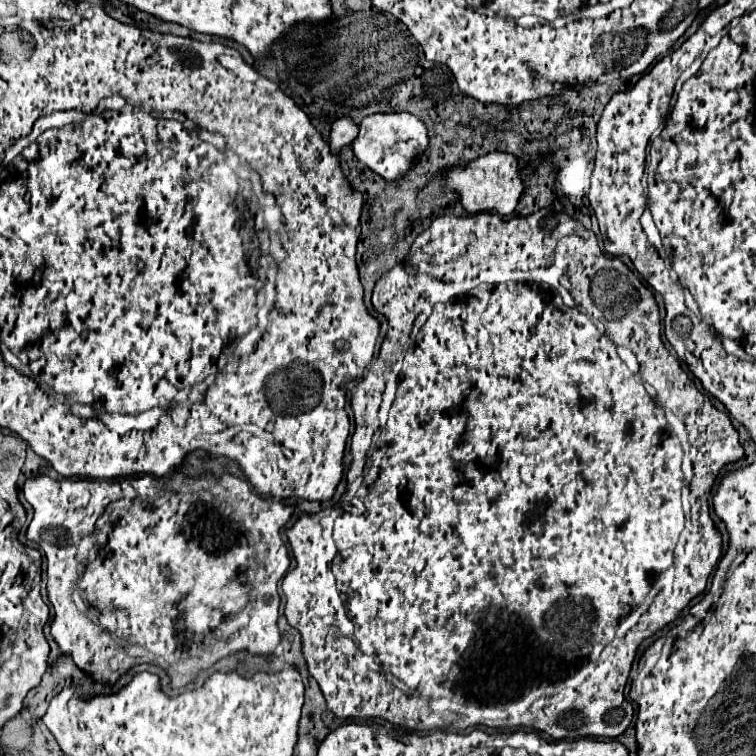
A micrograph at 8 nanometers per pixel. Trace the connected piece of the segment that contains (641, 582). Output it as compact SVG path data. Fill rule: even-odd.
M540 209L540 211L536 211L536 213L532 213L532 215L528 215L528 217L500 217L500 215L492 215L492 213L470 213L470 215L462 215L462 217L456 217L456 215L444 215L444 217L438 217L438 219L434 219L434 223L432 223L432 225L430 225L430 227L428 227L428 229L426 229L426 231L424 231L424 233L420 233L420 235L418 235L418 237L416 237L416 239L414 239L414 243L412 243L412 247L410 247L410 253L408 253L408 257L406 257L406 261L404 261L404 263L398 263L398 265L394 265L394 267L392 267L392 269L388 269L388 271L386 271L386 273L382 273L382 275L380 275L380 279L378 279L378 281L376 281L376 285L374 285L374 293L372 293L372 307L374 307L374 309L376 309L376 311L378 311L378 313L382 313L382 315L384 315L384 317L386 317L386 319L388 319L388 331L386 331L386 337L384 337L384 341L382 341L382 345L381 345L381 349L380 349L380 353L379 353L379 358L378 358L378 359L383 359L383 358L388 358L388 357L389 357L389 355L390 355L390 354L393 354L393 353L394 353L394 349L395 349L395 350L396 350L396 351L398 351L398 350L401 350L401 349L402 349L402 343L405 343L405 342L406 342L406 341L407 341L407 339L408 339L408 337L410 337L410 333L412 333L412 325L414 325L414 321L416 321L416 317L418 317L418 315L420 315L420 313L422 313L422 311L424 311L424 307L426 307L426 303L428 303L428 301L430 301L430 305L434 305L434 303L436 303L436 304L435 304L435 305L434 305L434 306L433 306L433 310L432 310L432 314L431 314L431 315L430 315L430 317L429 317L429 318L428 318L428 320L427 320L427 321L426 321L426 323L425 323L425 324L424 324L424 325L423 325L423 326L422 326L422 327L421 327L421 329L420 329L420 331L419 331L419 333L418 333L418 335L416 335L416 339L414 339L414 343L412 343L412 355L406 355L406 359L404 359L404 365L402 365L402 371L400 371L400 379L398 379L398 389L396 389L396 392L393 392L393 391L392 391L392 392L385 392L385 386L384 386L384 389L381 389L381 388L380 388L380 386L379 386L379 388L377 388L377 385L376 385L376 388L375 388L375 387L374 387L374 380L373 380L373 379L371 379L371 377L370 377L370 375L368 375L368 374L367 374L367 373L366 373L366 374L365 374L365 375L364 375L364 376L363 376L363 377L362 377L362 378L361 378L361 379L360 379L360 380L359 380L359 382L358 382L358 381L357 381L357 382L355 382L355 384L354 384L354 386L352 386L352 387L351 387L351 389L350 389L350 393L349 393L349 396L350 396L350 407L351 407L351 409L352 409L352 411L353 411L353 414L354 414L354 420L355 420L355 430L354 430L354 433L353 433L353 435L352 435L352 443L351 443L351 446L350 446L350 452L351 452L351 455L352 455L352 456L353 456L353 458L352 458L352 462L351 462L351 464L350 464L350 465L349 465L349 466L348 466L348 467L347 467L347 472L346 472L346 475L345 475L345 477L346 477L346 480L347 480L347 482L348 482L348 483L347 483L347 487L346 487L346 492L345 492L345 494L344 494L344 495L343 495L343 497L342 497L342 498L341 498L341 500L340 500L340 501L339 501L339 503L338 503L338 505L337 505L337 506L336 506L336 507L334 507L334 508L333 508L333 507L332 507L332 508L329 508L329 509L324 509L324 510L322 510L322 511L323 511L323 512L322 512L322 511L321 511L321 512L320 512L320 513L318 513L318 514L307 514L307 513L305 513L305 514L303 514L303 515L302 515L302 516L301 516L301 517L299 517L299 518L298 518L298 521L296 521L296 525L294 525L294 527L292 527L292 529L288 529L288 531L286 531L286 535L288 535L288 539L290 539L290 547L292 547L292 551L294 551L294 557L296 557L296 569L294 569L294 571L290 571L290 573L288 573L288 575L286 575L286 577L284 577L284 581L282 581L282 589L284 589L284 593L286 593L286 611L284 611L284 613L286 613L286 619L288 619L288 623L290 623L290 625L292 625L292 627L294 627L294 629L298 629L298 631L300 631L300 635L302 635L302 653L304 653L304 659L306 659L306 665L308 665L308 673L310 673L310 675L312 675L312 677L314 677L314 679L316 679L316 683L318 683L318 685L320 685L320 689L322 689L322 691L324 691L324 697L326 697L326 701L328 701L328 705L330 705L330 707L328 707L328 709L330 709L330 711L332 711L332 713L334 713L334 715L336 715L336 717L340 717L340 719L350 719L350 717L382 717L382 719L386 719L386 721L390 721L390 723L393 723L393 724L394 724L394 725L396 725L396 726L400 726L400 727L404 727L404 729L406 729L406 731L432 731L432 729L442 729L442 731L446 731L446 729L452 729L452 727L456 727L456 729L468 729L468 727L476 727L476 725L486 725L486 727L528 727L528 729L534 729L534 731L542 731L542 733L548 733L548 735L550 735L550 737L552 737L552 739L556 739L556 741L560 741L560 739L582 739L582 737L618 737L618 735L620 735L620 733L624 733L624 729L626 729L626 727L628 727L628 725L630 725L630 721L632 721L632 717L634 717L634 709L632 709L632 705L630 705L630 703L628 703L628 701L626 701L626 699L624 699L624 687L626 687L626 681L628 681L628 675L630 675L630 669L632 669L632 661L634 661L634 655L636 655L636 649L638 649L638 645L640 645L640 643L642 643L642 641L644 641L644 639L646 639L646 637L652 637L652 635L654 635L654 633L658 633L658 631L660 631L660 629L664 629L664 627L666 627L666 625L668 625L668 623L672 623L672 621L674 621L674 619L676 619L676 617L678 617L678 613L680 613L680 611L682 611L682 609L684 609L684 607L686 607L686 605L688 605L688 603L690 603L690 601L692 601L692 599L694 599L694 597L696 597L696 595L700 595L700 593L702 593L702 591L704 591L704 589L706 589L706 581L708 581L708 575L710 575L710 571L712 571L712 569L714 569L714 565L716 565L716 563L718 563L718 557L720 557L720 553L722 553L722 549L720 549L720 535L718 535L718 531L716 531L716 527L714 527L714 523L712 523L712 519L710 519L710 513L708 513L708 493L710 493L710 489L712 489L712 483L714 483L714 479L716 479L716 477L718 477L718 471L720 471L720 469L722 469L722 467L724 467L724 465L726 465L726 463L734 463L734 461L738 461L738 459L740 459L740 457L742 457L742 455L744 455L744 449L742 449L742 445L740 445L740 441L738 441L738 431L736 431L736 429L734 429L734 427L732 427L732 423L730 423L730 417L728 417L728 415L726 415L726 413L722 413L722 411L718 411L718 409L716 409L716 407L714 407L714 405L712 405L712 403L710 403L710 399L708 399L708 397L706 397L706 394L704 394L704 393L700 393L700 391L698 391L698 389L697 389L697 388L696 388L696 385L694 385L694 381L692 381L692 379L690 379L690 377L688 377L688 375L686 375L686 373L684 373L684 371L682 371L682 367L680 367L680 363L678 363L678 359L676 359L676 357L672 357L672 355L670 355L670 353L668 353L668 349L666 349L666 347L664 347L664 343L662 343L662 339L660 339L660 319L658 319L658 317L660 317L660 315L658 315L658 305L656 305L656 299L654 299L654 295L652 295L652 291L650 291L650 289L648 289L648 285L646 285L646 283L644 283L644 281L642 281L642 277L640 277L640 273L636 273L636 271L632 271L632 269L630 269L630 267L628 267L628 265L626 265L626 263L624 263L624 261L622 261L622 259L618 259L618 257L608 257L608 255L606 255L606 253L604 253L604 251L602 251L602 249L600 249L600 247L598 247L598 239L596 239L596 235L594 235L594 231L588 231L588 229L584 229L584 227L582 227L582 225L580 225L580 223L578 223L578 221L576 221L576 219L572 219L572 217L570 217L570 215L566 215L566 213L550 213L550 211L548 211L548 209ZM566 271L568 271L568 275L570 275L570 277L568 277L568 279L584 279L584 277L586 277L586 279L584 279L584 287L592 287L592 285L590 285L590 284L591 284L591 280L590 280L590 278L593 278L593 277L594 277L594 274L596 274L596 273L597 273L597 271L600 271L600 310L598 310L598 309L597 309L597 308L595 308L595 304L594 304L594 302L592 302L592 307L586 307L586 309L576 309L576 303L574 303L574 301L572 301L572 297L570 297L570 295L568 295L568 293L566 293L566 289L564 289L564 287L562 287L562 285L560 285L560 281L554 281L554 279L552 279L552 275L554 275L554 277L556 277L556 273L558 273L558 275L562 275L562 277L564 277L564 273L566 273ZM381 427L382 427L382 428L383 428L383 427L384 427L384 429L382 429L382 433L380 433L380 439L378 439L378 449L376 449L376 451L374 451L374 453L372 453L372 455L370 455L370 457L368 457L368 451L370 451L370 443L372 443L372 437L374 437L374 433L376 433L376 432L377 432L377 431L378 431L378 429L379 429L379 428L380 428L380 429L381 429ZM367 457L368 457L368 463L370 463L370 469L368 469L368 471L366 471L366 473L364 473L364 479L363 479L363 469L364 469L364 466L365 466L365 464L366 464L366 459L367 459ZM608 645L612 645L612 647L616 647L616 653L618 653L618 655L620 655L620 657L600 657L600 655L602 655L602 651L604 651L604 649L606 649L606 647L608 647Z

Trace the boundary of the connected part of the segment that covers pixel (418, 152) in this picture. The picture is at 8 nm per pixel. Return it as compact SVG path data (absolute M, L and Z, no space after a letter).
M376 113L366 117L360 123L360 133L352 145L354 155L374 173L378 173L386 183L394 183L396 179L402 179L408 175L408 171L414 167L414 161L422 157L422 153L428 149L430 137L426 125L410 113Z

